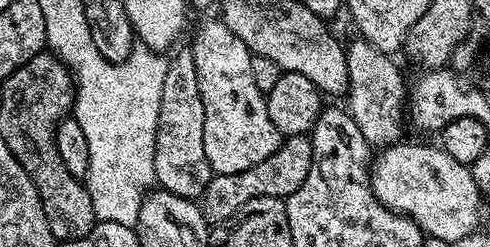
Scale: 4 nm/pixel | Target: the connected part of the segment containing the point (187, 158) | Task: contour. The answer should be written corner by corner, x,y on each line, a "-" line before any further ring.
190,48
178,49
165,71
165,87
161,87
154,180
179,197
199,199
213,176
209,159
205,159
205,107

